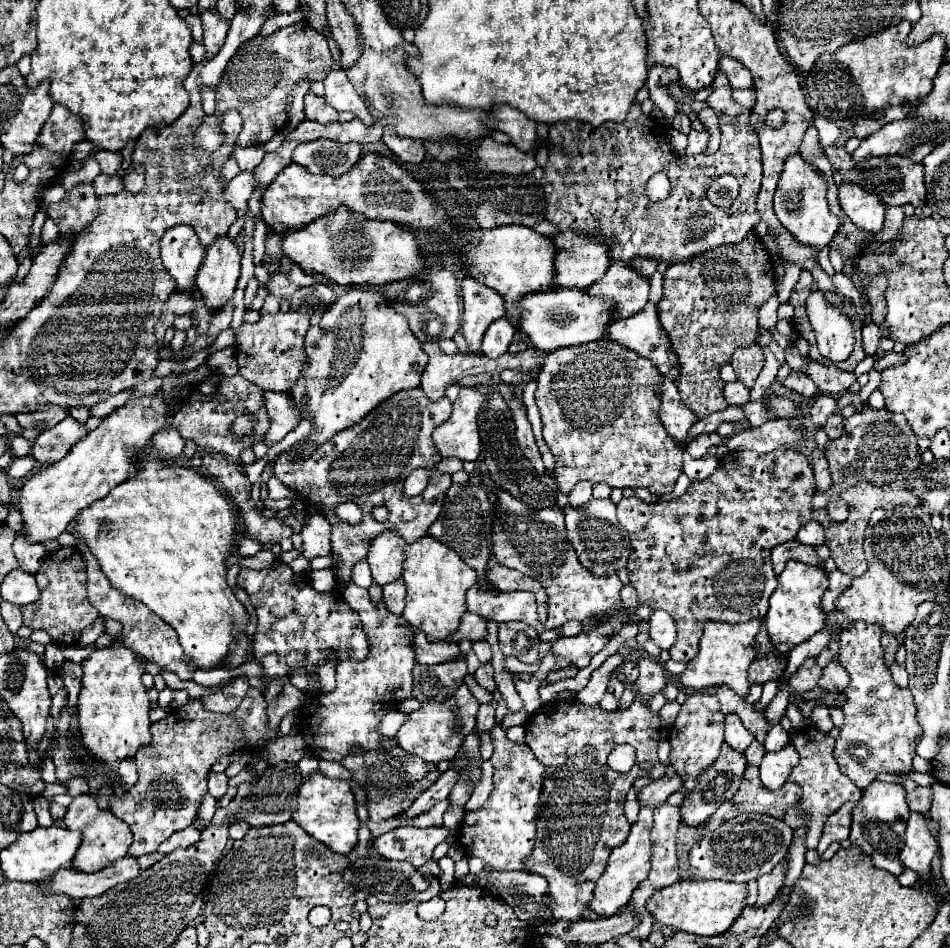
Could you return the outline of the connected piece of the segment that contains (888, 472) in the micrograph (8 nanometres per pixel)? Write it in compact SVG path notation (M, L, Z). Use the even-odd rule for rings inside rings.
M864 406L864 410L858 410L852 418L848 418L844 422L844 434L838 440L832 440L830 446L824 450L828 464L830 464L830 474L832 474L832 486L828 492L816 492L814 494L814 520L818 520L824 530L826 530L826 546L832 552L832 560L836 562L838 570L842 570L844 574L850 574L852 578L864 574L866 570L866 558L864 558L864 550L862 550L862 542L864 542L864 530L866 524L870 520L870 514L876 508L896 508L896 506L920 506L920 498L916 496L908 496L908 488L906 488L906 480L910 478L912 470L916 470L916 466L922 466L922 454L918 450L916 444L916 436L912 432L912 428L908 426L906 418L902 414L894 414L886 408L870 408ZM842 498L848 502L850 508L850 518L842 524L832 522L830 516L826 514L826 504L830 500Z

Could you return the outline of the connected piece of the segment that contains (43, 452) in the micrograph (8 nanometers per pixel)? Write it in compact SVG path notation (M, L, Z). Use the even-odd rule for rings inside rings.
M66 416L62 422L58 422L54 428L44 430L32 444L32 456L38 462L54 464L62 460L70 446L74 446L78 440L82 440L88 434L86 426L74 420L72 416Z

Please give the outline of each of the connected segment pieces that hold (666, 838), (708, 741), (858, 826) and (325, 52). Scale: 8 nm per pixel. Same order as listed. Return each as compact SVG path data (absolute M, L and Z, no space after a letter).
M664 804L662 812L654 814L652 826L652 870L650 876L632 894L634 906L644 908L646 900L668 884L680 880L680 868L676 858L676 830L680 826L680 808Z
M692 694L682 704L682 710L670 732L670 764L672 768L686 778L682 792L692 792L696 786L696 778L718 758L720 746L724 742L724 714L720 712L720 704L712 694Z
M874 780L868 788L864 788L862 798L852 810L850 842L854 846L860 846L860 850L866 852L868 856L872 856L876 868L888 870L890 874L898 876L904 872L904 866L900 864L900 850L904 846L904 830L906 830L908 814L910 808L906 804L904 786Z
M304 20L276 30L270 36L254 36L244 42L240 50L230 58L220 86L216 88L216 114L236 108L244 120L236 146L260 146L266 144L276 132L280 132L288 120L286 96L302 80L323 81L332 70L332 56L326 38L312 30Z

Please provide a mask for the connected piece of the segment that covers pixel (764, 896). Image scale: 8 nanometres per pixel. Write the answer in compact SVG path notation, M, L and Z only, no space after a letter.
M782 858L774 870L770 874L764 874L758 878L758 904L770 904L774 900L774 896L780 890L780 882L784 880L784 862L788 862L786 858Z

